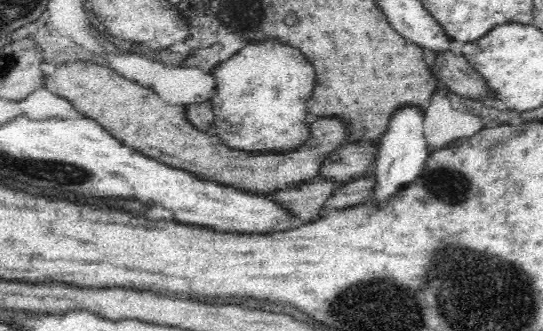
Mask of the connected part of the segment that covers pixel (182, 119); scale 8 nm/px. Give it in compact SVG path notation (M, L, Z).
M75 60L75 62L63 62L55 64L55 70L47 76L41 76L41 89L45 89L69 102L71 108L75 109L83 116L88 116L96 120L103 128L107 129L115 138L123 141L123 144L134 148L172 167L180 168L187 172L192 172L198 178L236 187L244 192L257 193L275 190L275 188L285 188L303 181L311 181L317 177L323 177L325 181L335 183L339 187L353 179L369 173L374 166L377 150L369 143L347 143L345 142L345 128L343 122L339 120L317 120L311 124L311 134L303 144L297 148L287 150L287 152L277 152L276 150L235 150L224 143L224 140L217 134L209 136L206 131L197 128L186 115L186 104L164 103L157 91L146 85L141 85L138 81L127 79L122 73L117 74L110 66L95 64L93 60Z

